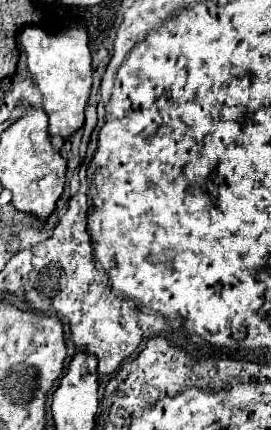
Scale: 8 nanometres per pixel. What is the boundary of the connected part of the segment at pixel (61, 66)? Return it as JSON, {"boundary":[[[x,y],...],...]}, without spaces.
{"boundary":[[[27,25],[19,43],[27,51],[27,65],[33,81],[43,95],[43,109],[49,117],[49,133],[61,139],[77,131],[85,121],[85,105],[91,89],[91,53],[87,45],[87,31],[81,25],[67,25],[49,33],[37,25]]]}

